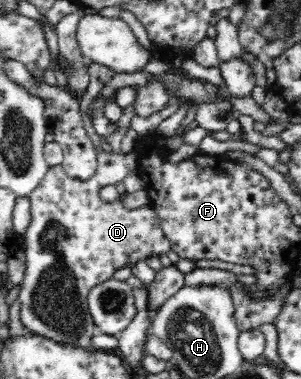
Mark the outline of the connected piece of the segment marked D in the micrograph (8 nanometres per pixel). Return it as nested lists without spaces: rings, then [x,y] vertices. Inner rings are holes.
[[[89,64],[90,83],[81,97],[80,109],[83,129],[96,147],[97,170],[87,181],[79,181],[68,177],[62,165],[51,167],[44,180],[29,194],[32,217],[23,235],[26,271],[18,295],[21,322],[31,334],[85,349],[91,336],[98,332],[87,307],[89,290],[111,279],[121,266],[133,267],[139,260],[157,257],[171,249],[169,239],[155,221],[151,206],[127,209],[123,201],[127,192],[114,202],[104,202],[99,197],[103,186],[117,184],[129,172],[138,171],[138,156],[143,150],[136,147],[128,154],[115,151],[109,154],[100,147],[102,138],[96,133],[86,111],[115,73],[104,65]]]

